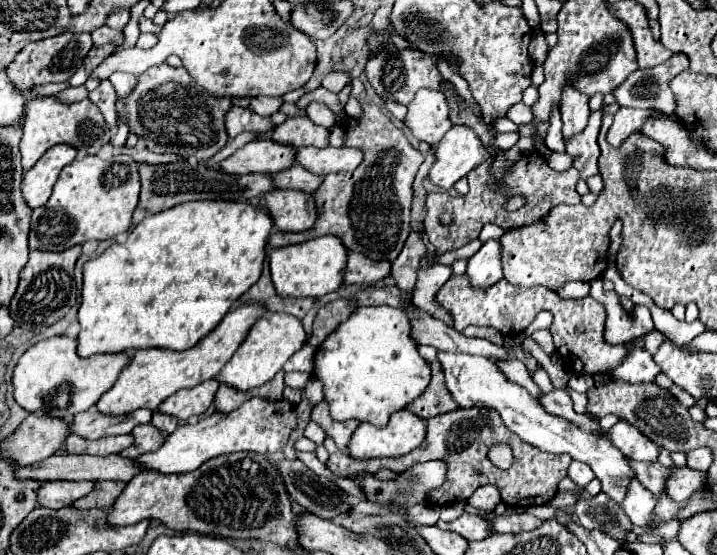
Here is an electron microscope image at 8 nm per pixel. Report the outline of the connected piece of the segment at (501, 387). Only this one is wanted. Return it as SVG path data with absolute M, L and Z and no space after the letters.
M436 353L444 377L446 377L446 387L452 393L454 401L460 407L484 407L484 409L496 409L504 421L504 425L520 435L526 443L548 451L548 453L568 453L572 459L586 463L596 479L602 485L602 493L606 493L612 501L622 505L626 489L630 481L634 479L634 469L630 467L628 459L600 433L584 431L572 421L566 421L562 417L554 417L544 411L540 401L536 401L526 389L520 389L520 385L510 383L498 369L496 365L480 355L468 355L468 353Z

